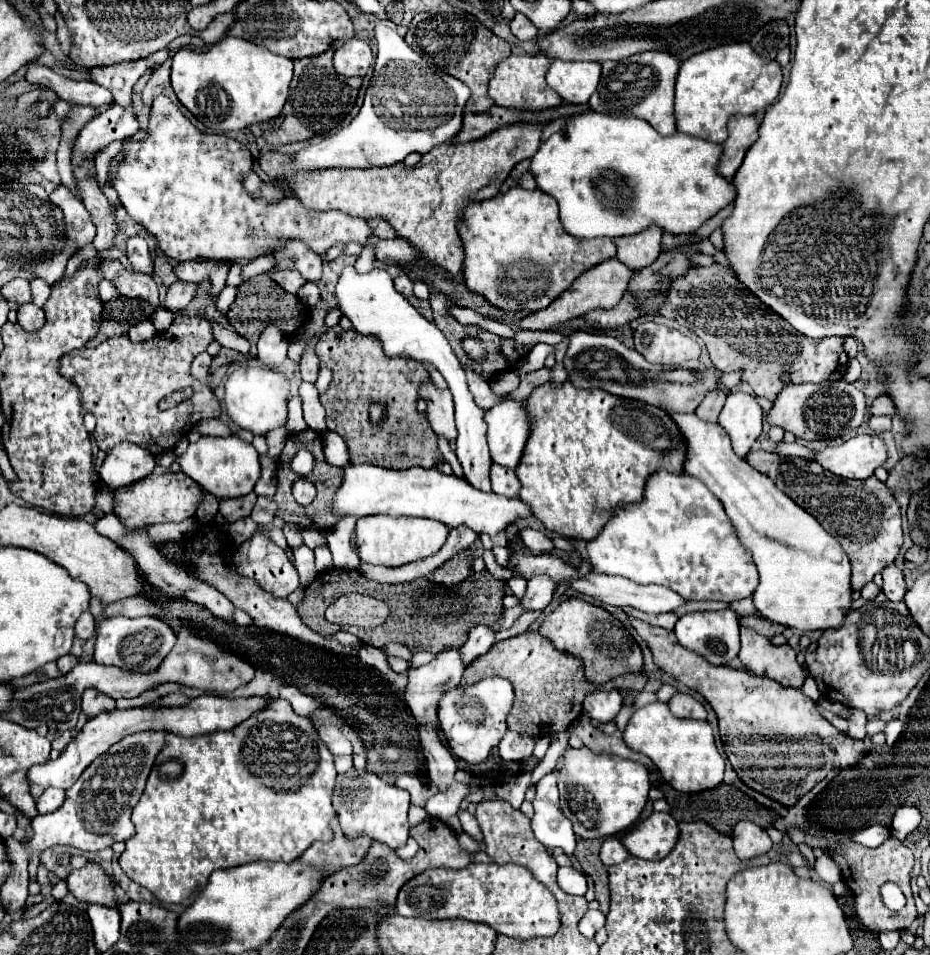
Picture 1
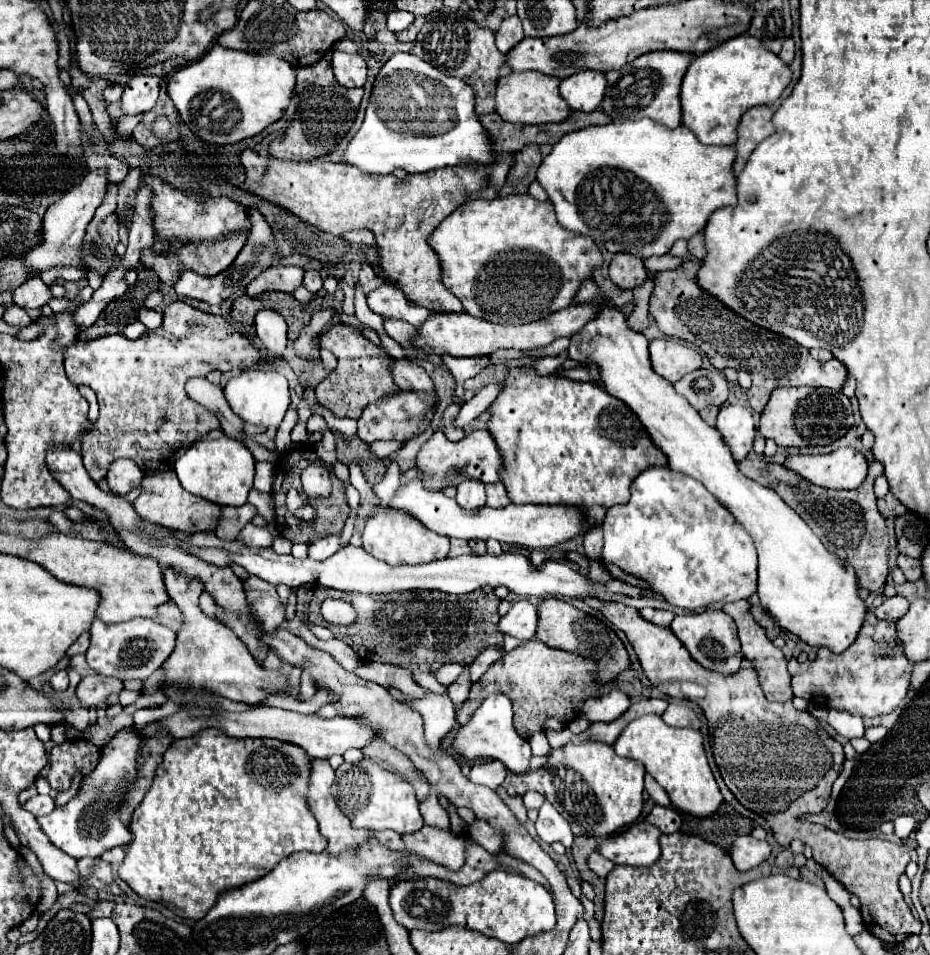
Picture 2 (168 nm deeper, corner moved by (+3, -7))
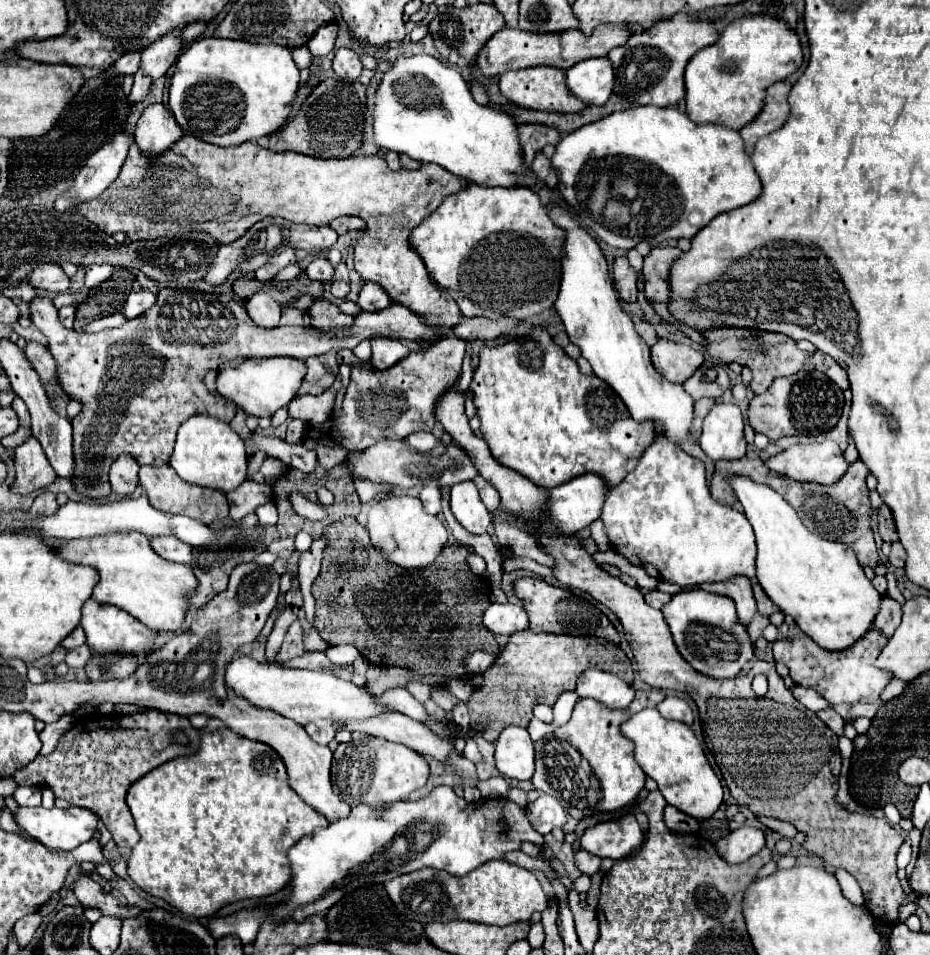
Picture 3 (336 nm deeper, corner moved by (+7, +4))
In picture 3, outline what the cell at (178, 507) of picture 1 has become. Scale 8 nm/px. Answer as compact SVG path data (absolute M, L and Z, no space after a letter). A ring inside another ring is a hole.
M164 464L162 467L140 467L138 476L142 489L148 495L150 505L154 505L154 509L158 509L158 511L194 517L206 525L212 525L214 521L228 517L226 493L222 493L218 489L206 489L206 487L198 487L198 485L190 485L190 483L182 481L169 464Z

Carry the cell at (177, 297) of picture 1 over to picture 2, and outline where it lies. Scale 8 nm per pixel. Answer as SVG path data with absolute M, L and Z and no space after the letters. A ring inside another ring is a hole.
M258 208L250 210L250 218L252 218L252 230L250 230L250 238L244 244L244 248L240 250L240 254L236 256L234 264L230 268L226 268L224 272L216 274L216 276L198 276L194 272L184 272L180 276L180 280L174 284L174 292L176 296L186 296L186 298L194 298L194 300L202 300L208 304L220 304L226 298L230 298L236 292L242 292L242 288L254 280L254 276L258 276L258 272L266 270L272 262L272 258L276 256L276 246L272 242L272 230L266 224L264 216L260 214Z

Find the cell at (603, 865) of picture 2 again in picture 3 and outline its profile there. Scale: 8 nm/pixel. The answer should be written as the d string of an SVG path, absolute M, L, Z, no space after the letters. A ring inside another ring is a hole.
M580 849L580 851L576 851L576 855L574 855L574 865L576 865L576 869L580 871L580 873L584 873L584 875L594 875L598 869L600 869L600 857L596 857L596 855L590 855L590 853L586 853L584 849Z

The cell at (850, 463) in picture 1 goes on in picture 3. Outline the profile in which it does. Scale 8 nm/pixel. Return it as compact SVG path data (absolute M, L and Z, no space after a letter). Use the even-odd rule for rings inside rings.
M832 439L812 445L792 445L764 461L764 465L778 475L822 485L836 483L848 469L840 447Z

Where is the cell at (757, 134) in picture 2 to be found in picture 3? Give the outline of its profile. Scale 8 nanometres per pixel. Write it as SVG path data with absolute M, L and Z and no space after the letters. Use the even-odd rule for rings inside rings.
M778 81L772 87L768 87L762 113L740 131L740 135L746 143L746 153L754 151L754 145L760 137L774 133L788 121L788 117L790 117L790 105L788 105L790 89L792 89L790 81Z

